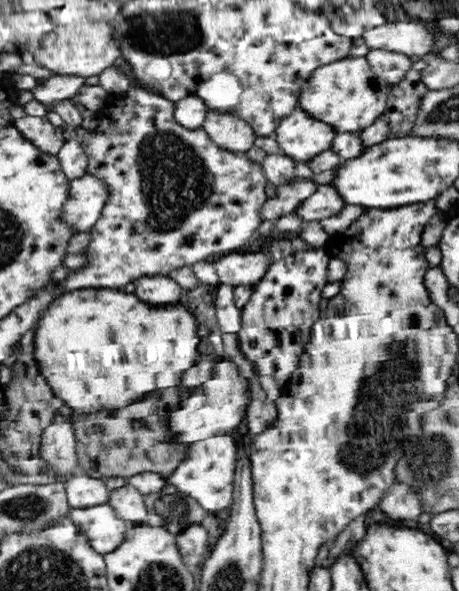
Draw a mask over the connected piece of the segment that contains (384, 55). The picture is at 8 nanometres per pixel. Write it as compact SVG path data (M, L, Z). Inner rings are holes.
M370 49L364 57L375 74L384 78L391 85L405 76L406 70L412 68L414 60L401 52L389 52L381 49Z

